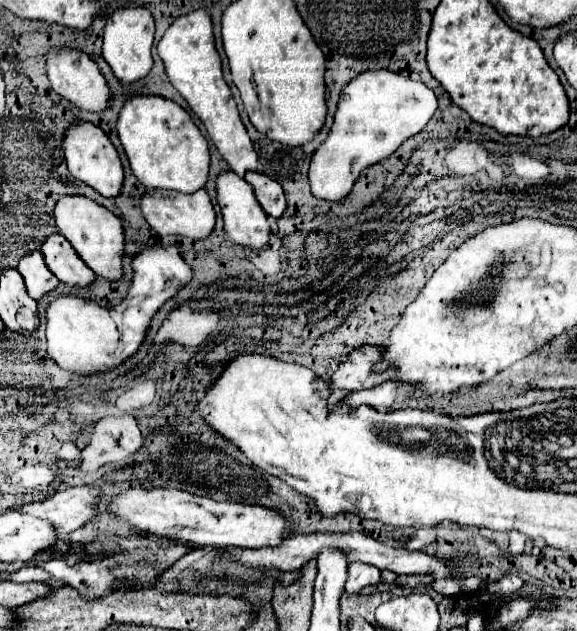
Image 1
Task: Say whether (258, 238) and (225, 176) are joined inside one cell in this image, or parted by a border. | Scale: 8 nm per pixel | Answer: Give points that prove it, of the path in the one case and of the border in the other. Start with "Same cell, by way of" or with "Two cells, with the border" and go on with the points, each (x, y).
Same cell, by way of (254, 236)

